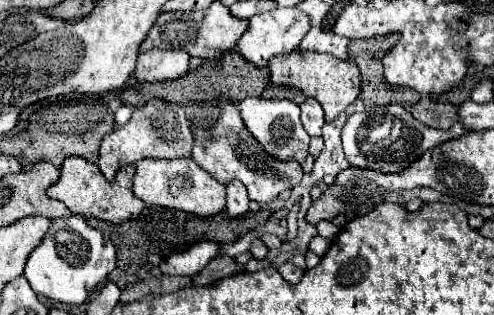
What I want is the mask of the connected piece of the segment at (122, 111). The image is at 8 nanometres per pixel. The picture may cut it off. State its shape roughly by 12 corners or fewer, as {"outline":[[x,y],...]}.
{"outline":[[131,104],[123,106],[115,112],[117,126],[127,124],[135,112]]}

